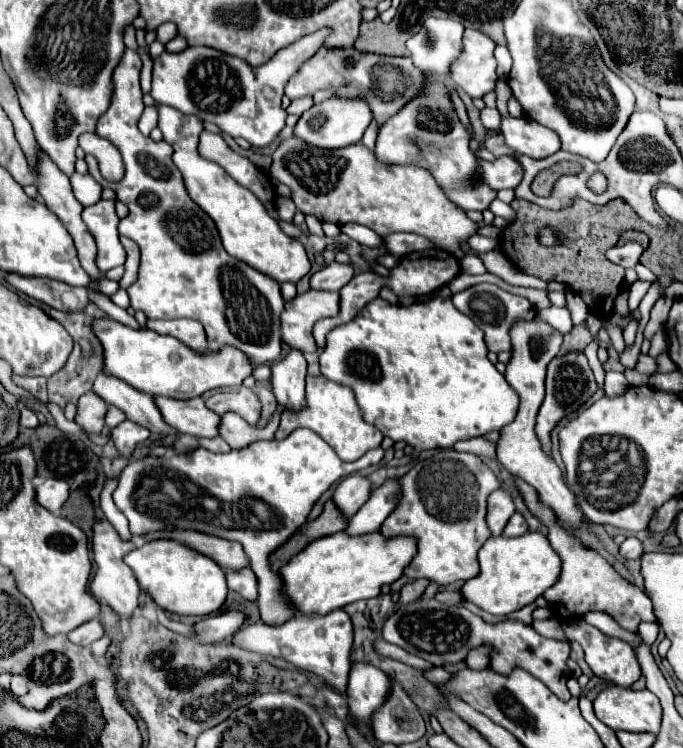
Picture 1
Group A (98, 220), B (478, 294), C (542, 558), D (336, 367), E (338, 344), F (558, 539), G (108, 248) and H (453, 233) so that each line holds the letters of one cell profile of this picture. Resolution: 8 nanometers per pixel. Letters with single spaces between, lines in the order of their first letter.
A G
B
C
D E
F
H

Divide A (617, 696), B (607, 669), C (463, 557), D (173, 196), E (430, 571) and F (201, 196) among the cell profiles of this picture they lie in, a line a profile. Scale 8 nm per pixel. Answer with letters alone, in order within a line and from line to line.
A
B
C E
D
F

